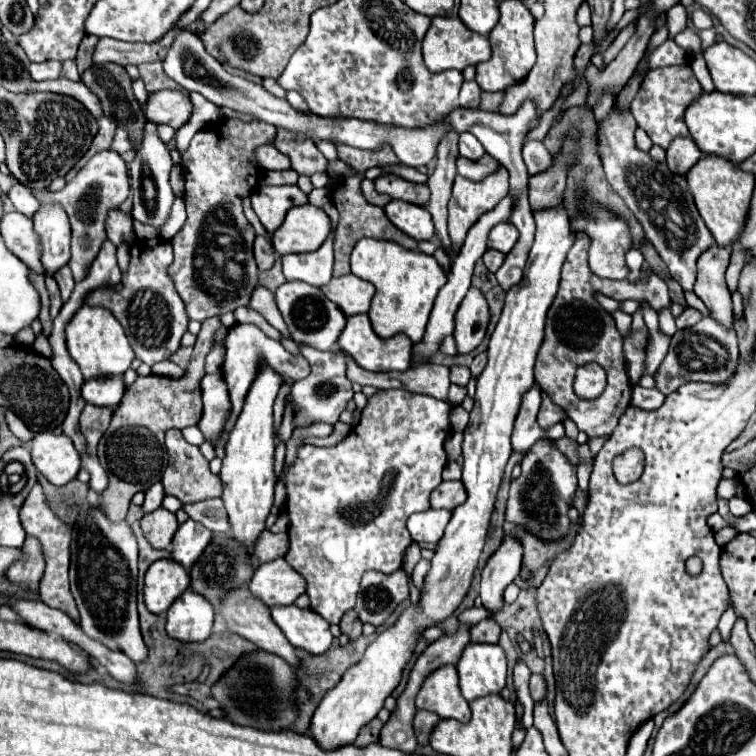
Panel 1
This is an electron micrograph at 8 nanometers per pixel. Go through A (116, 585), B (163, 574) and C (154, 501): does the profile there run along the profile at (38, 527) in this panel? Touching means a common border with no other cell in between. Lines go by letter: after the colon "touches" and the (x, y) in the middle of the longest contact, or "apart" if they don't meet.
A: touches (69, 576)
B: apart
C: apart

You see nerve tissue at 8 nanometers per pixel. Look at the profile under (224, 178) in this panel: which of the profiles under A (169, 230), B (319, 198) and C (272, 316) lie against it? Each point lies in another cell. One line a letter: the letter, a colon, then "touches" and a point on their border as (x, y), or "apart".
A: touches (184, 220)
B: apart
C: touches (251, 294)

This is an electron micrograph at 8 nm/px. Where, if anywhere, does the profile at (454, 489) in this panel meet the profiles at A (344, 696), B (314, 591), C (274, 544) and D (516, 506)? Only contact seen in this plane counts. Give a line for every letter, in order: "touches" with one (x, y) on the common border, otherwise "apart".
A: touches (466, 496)
B: touches (432, 491)
C: apart
D: apart

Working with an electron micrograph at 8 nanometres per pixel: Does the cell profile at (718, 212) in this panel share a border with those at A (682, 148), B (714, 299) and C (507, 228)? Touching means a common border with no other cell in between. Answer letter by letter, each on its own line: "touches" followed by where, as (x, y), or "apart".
A: touches (694, 165)
B: touches (724, 246)
C: apart

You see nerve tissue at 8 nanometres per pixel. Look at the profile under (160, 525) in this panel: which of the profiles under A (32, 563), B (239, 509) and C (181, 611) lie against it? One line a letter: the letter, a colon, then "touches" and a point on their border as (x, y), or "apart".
A: apart
B: apart
C: apart

